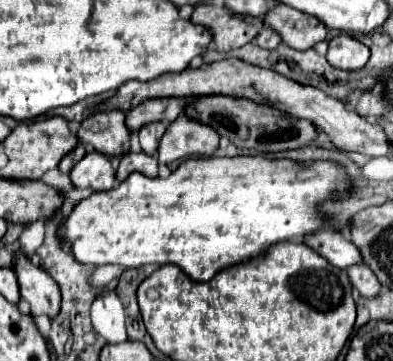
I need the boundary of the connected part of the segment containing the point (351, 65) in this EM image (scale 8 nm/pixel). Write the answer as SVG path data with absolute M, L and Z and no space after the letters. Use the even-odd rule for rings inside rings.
M339 35L329 41L327 61L333 67L345 69L345 71L363 69L365 63L369 61L369 49L361 41L353 39L349 35Z

